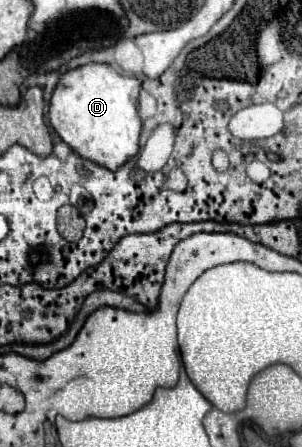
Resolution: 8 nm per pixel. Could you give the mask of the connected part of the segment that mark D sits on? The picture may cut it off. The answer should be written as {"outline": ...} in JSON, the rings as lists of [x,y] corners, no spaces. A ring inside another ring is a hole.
{"outline":[[[86,64],[68,70],[56,84],[48,118],[58,136],[82,158],[88,158],[108,170],[116,170],[128,158],[138,154],[140,116],[138,116],[140,80],[118,74],[108,64]]]}

